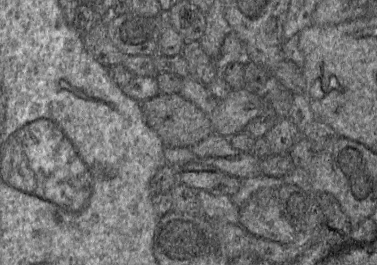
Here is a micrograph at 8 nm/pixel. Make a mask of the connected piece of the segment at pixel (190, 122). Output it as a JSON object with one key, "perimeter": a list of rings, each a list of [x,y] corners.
{"perimeter":[[[158,93],[141,102],[147,125],[161,138],[166,147],[191,147],[213,133],[209,115],[180,93]]]}

